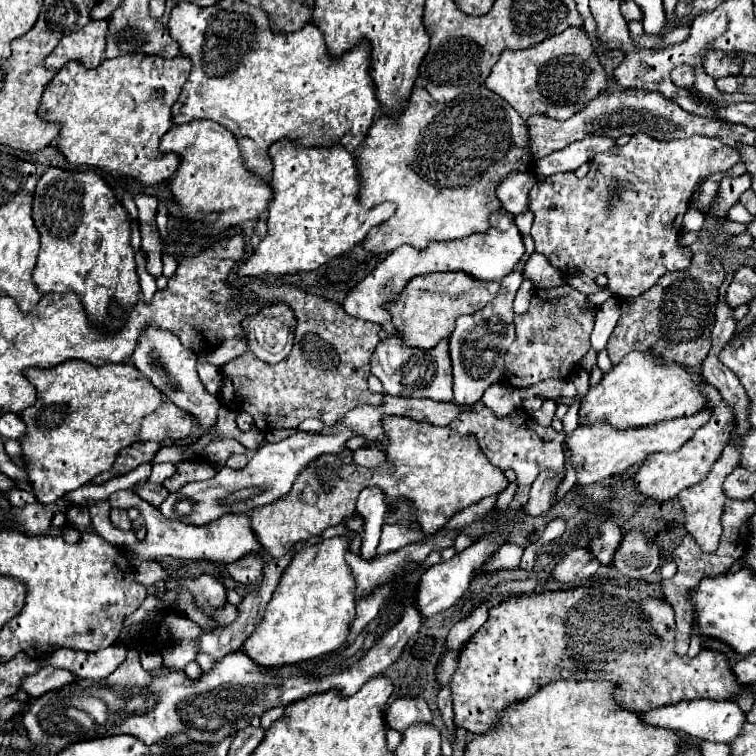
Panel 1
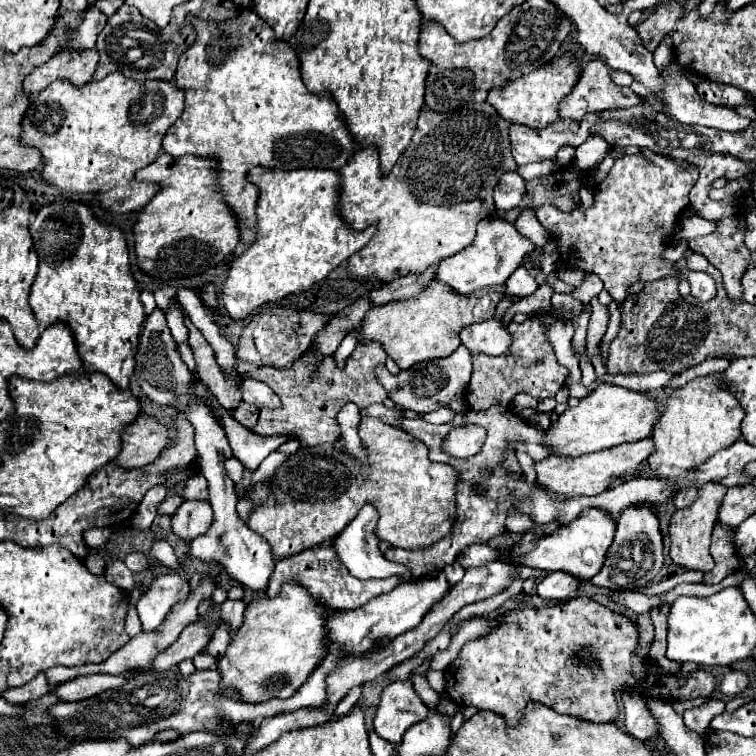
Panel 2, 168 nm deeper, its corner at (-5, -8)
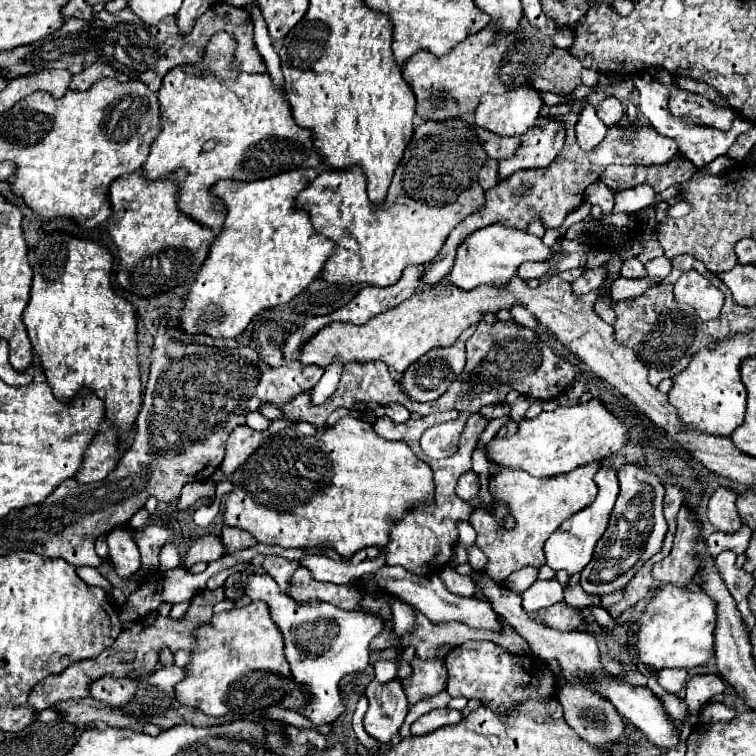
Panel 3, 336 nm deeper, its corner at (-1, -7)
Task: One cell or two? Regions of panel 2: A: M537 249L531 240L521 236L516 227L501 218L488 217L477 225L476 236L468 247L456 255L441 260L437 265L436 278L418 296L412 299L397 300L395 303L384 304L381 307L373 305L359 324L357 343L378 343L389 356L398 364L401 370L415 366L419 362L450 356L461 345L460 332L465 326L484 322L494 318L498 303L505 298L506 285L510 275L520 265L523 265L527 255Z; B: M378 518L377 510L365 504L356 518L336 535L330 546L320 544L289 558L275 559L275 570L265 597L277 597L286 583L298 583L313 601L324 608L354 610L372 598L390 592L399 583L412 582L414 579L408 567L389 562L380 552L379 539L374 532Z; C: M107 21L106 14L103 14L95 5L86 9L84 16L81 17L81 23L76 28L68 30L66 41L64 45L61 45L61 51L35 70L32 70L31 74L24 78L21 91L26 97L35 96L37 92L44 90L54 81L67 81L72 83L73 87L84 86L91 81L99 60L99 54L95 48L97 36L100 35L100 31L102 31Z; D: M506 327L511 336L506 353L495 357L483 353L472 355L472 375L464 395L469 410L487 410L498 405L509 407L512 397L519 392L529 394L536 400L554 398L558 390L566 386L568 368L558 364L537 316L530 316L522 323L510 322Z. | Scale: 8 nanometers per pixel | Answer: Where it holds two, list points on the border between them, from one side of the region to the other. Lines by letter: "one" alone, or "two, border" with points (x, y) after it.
A: two, border (435, 279), (445, 283), (453, 291), (460, 294), (470, 293), (479, 287), (504, 283)
B: two, border (330, 545), (336, 558), (355, 577), (370, 579), (394, 576), (399, 582)
C: two, border (94, 47), (81, 51), (61, 51)
D: one

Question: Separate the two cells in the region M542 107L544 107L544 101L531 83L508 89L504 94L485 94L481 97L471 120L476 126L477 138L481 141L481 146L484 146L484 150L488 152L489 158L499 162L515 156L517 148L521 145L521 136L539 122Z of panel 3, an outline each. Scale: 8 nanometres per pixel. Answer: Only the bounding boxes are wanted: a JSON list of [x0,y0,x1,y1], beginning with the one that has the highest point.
[[471,83,544,136],[477,128,521,162]]

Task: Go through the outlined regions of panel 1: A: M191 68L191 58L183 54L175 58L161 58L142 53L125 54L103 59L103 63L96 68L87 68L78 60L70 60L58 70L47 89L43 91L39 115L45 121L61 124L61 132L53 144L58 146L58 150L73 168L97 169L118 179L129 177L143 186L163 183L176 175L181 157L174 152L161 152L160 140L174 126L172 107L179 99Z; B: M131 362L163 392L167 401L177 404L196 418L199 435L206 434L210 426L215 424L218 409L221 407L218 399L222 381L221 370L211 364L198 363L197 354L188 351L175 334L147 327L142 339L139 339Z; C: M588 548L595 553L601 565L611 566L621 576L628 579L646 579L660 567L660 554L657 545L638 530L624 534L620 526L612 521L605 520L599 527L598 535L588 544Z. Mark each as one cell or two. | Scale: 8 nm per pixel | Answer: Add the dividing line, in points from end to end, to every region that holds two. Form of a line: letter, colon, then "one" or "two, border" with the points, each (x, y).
A: one
B: two, border (198, 363), (195, 369), (200, 382), (210, 393), (217, 397)
C: two, border (624, 534), (617, 550), (610, 565)

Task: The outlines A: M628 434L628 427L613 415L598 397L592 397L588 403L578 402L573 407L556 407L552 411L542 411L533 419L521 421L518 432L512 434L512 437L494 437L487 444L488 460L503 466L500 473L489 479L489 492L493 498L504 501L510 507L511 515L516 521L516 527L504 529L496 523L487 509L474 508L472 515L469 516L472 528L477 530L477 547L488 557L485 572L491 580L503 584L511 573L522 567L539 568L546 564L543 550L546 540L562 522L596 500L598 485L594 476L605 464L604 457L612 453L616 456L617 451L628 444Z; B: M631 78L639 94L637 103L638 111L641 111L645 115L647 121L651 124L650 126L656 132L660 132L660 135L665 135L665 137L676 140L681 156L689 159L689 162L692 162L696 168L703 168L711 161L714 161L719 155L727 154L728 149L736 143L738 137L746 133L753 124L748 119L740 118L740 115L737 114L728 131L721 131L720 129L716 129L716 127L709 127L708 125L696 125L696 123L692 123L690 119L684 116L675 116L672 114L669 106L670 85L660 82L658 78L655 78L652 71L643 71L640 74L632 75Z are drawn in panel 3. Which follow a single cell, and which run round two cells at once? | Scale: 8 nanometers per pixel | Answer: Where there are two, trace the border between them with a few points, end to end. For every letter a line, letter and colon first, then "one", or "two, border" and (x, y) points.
A: two, border (603, 461), (590, 461), (563, 473), (540, 477), (513, 467), (503, 468)
B: one

